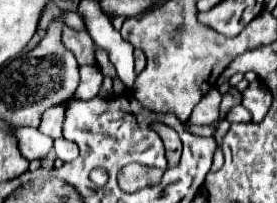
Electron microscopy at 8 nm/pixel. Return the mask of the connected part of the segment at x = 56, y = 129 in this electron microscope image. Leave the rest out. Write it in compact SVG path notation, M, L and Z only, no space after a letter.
M62 102L62 106L54 106L50 110L46 110L46 114L42 114L42 122L38 126L38 130L46 136L50 136L52 140L62 138L62 118L66 112L68 102Z

